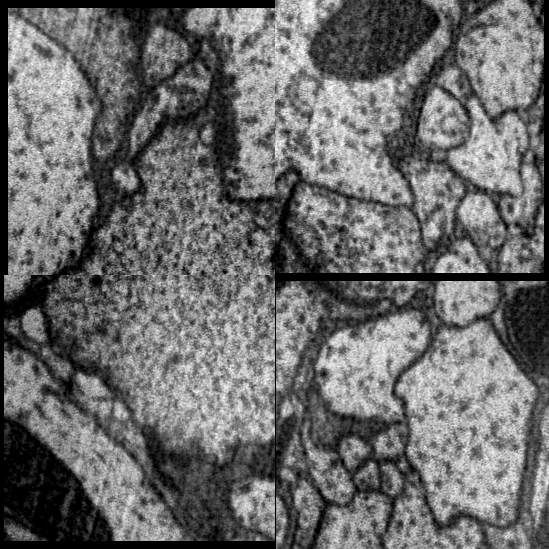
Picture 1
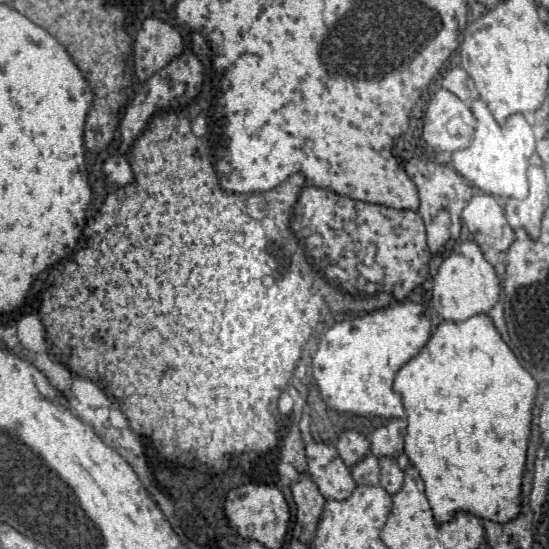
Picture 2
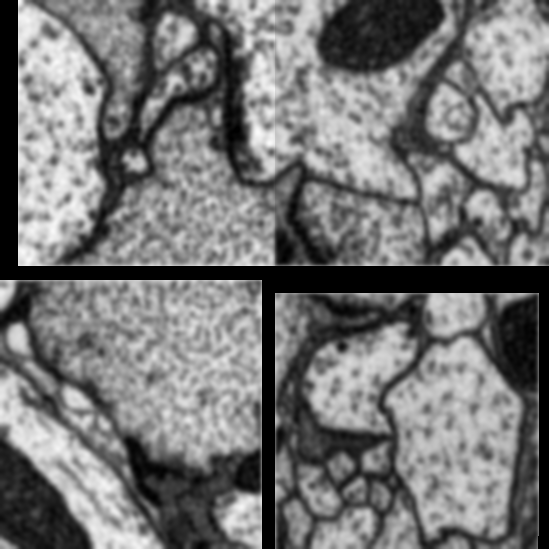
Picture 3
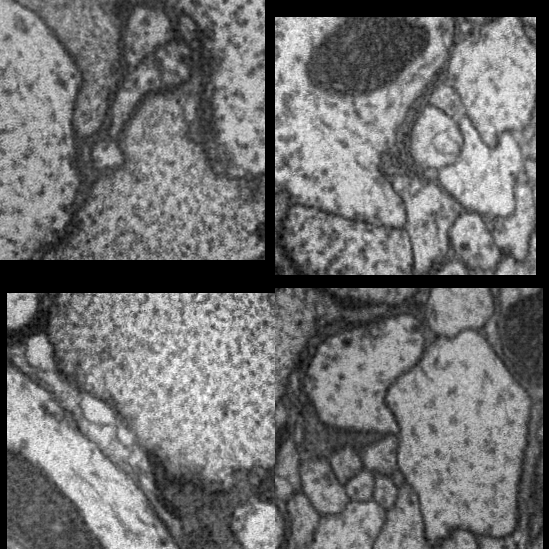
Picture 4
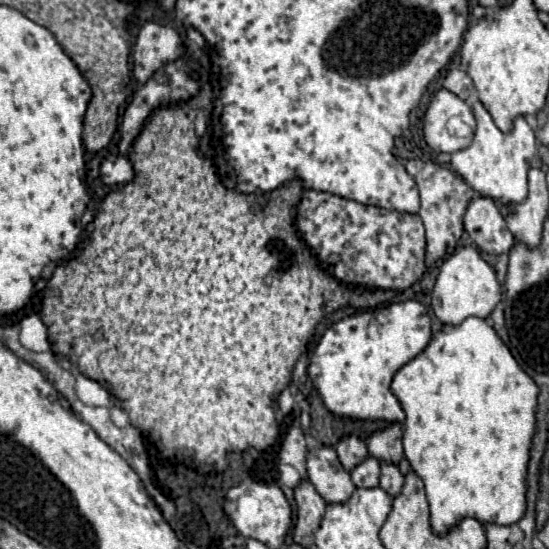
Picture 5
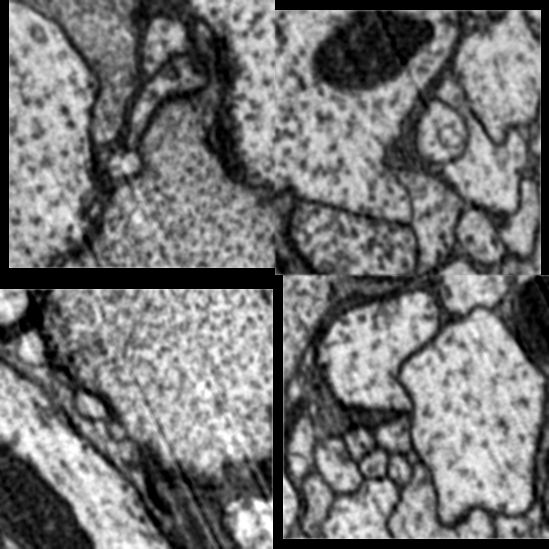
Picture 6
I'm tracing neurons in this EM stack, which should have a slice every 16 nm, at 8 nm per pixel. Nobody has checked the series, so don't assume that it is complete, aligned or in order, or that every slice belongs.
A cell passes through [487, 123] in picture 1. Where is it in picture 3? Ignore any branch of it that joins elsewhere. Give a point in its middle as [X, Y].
[497, 153]

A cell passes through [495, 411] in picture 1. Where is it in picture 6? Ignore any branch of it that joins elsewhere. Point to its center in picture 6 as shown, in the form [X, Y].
[479, 406]

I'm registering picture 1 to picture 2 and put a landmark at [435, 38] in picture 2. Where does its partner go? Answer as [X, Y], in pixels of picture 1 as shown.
[429, 36]

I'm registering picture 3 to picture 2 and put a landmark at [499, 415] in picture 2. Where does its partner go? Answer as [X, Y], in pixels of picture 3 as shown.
[488, 433]

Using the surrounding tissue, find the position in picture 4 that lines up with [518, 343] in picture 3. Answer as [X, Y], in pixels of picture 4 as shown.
[523, 338]

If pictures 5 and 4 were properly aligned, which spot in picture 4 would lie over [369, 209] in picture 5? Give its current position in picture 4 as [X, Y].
[356, 225]

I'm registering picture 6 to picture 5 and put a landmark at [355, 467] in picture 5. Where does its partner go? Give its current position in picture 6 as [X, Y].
[363, 457]

